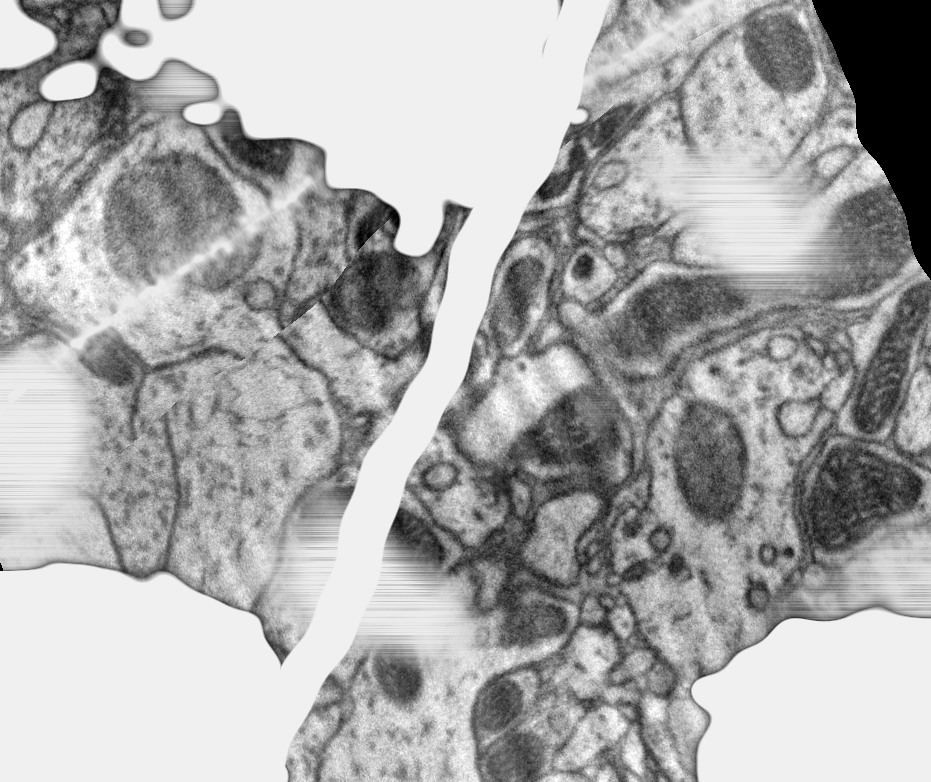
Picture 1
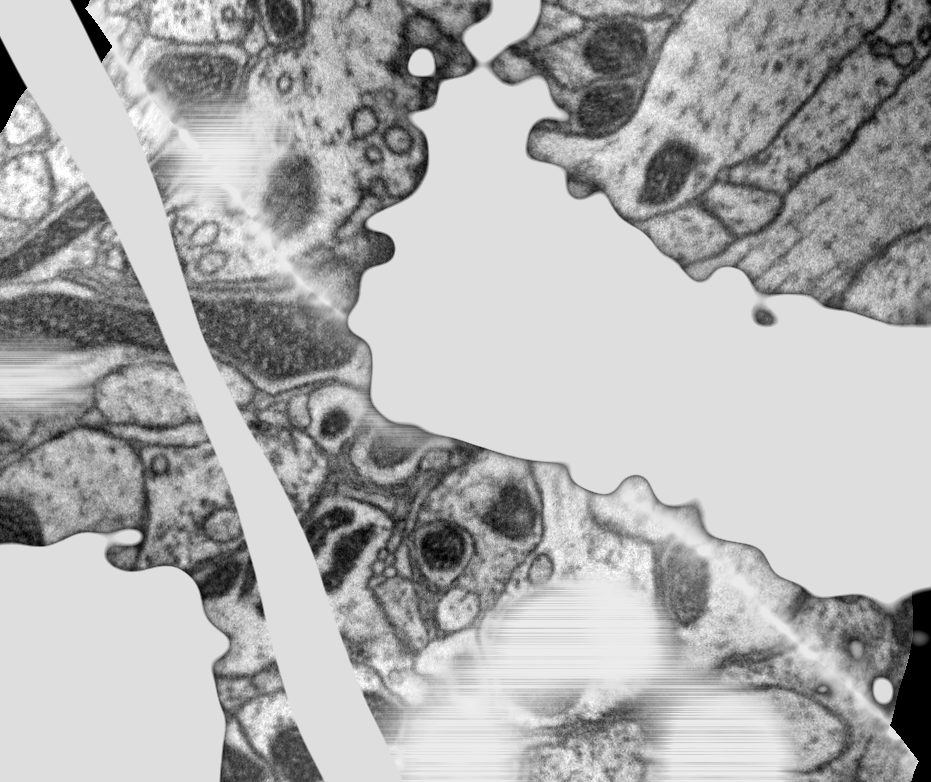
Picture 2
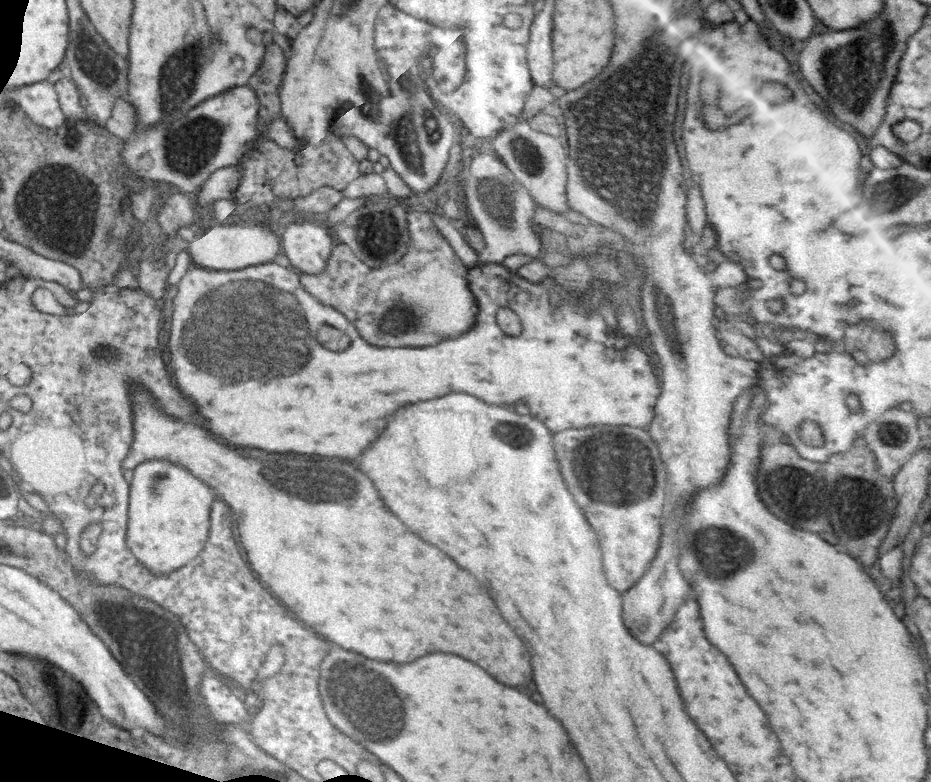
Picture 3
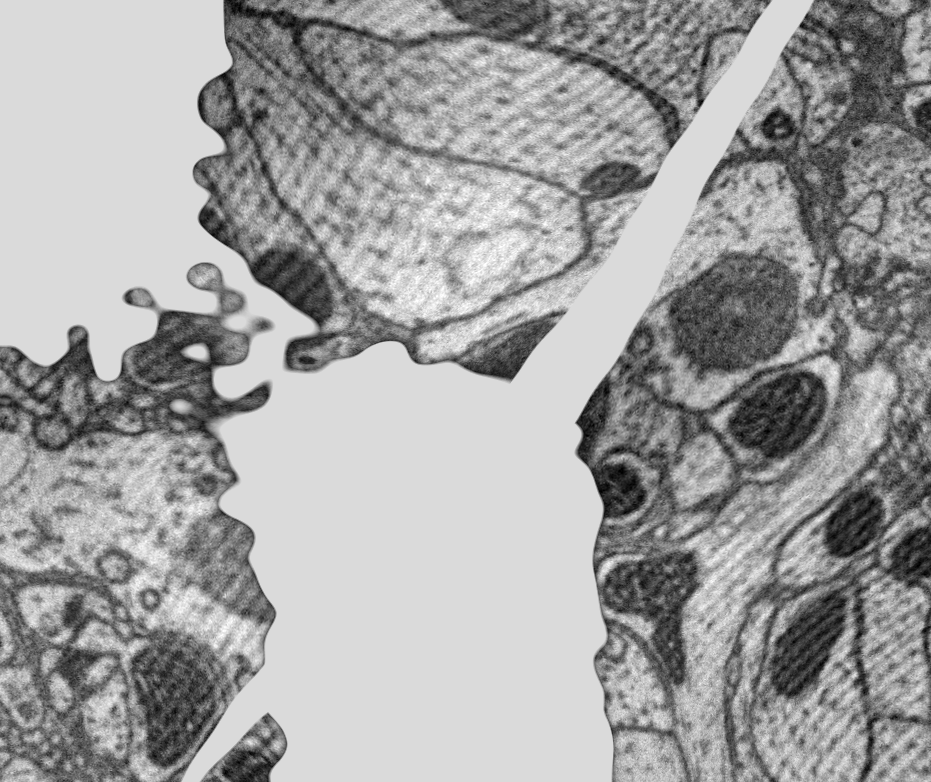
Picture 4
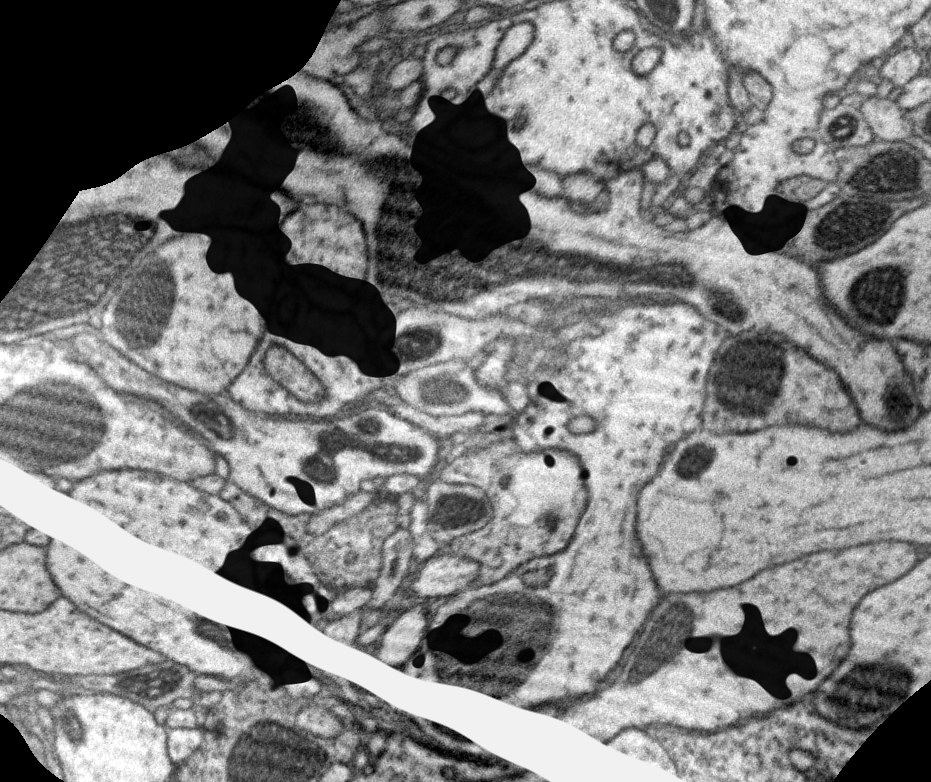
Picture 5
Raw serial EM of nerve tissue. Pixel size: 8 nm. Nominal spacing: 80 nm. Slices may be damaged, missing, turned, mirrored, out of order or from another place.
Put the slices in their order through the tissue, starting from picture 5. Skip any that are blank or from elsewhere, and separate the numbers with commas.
5, 3, 2, 1, 4

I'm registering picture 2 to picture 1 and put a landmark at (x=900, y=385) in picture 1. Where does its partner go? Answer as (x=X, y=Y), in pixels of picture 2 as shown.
(x=78, y=201)

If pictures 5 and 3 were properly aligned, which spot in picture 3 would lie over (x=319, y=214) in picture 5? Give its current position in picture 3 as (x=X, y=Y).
(x=604, y=20)

